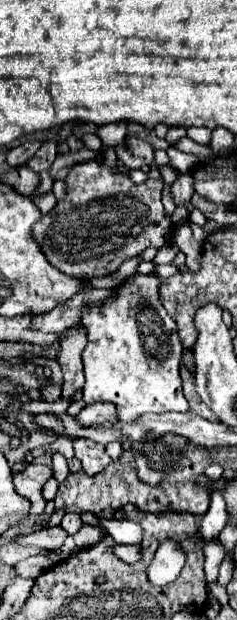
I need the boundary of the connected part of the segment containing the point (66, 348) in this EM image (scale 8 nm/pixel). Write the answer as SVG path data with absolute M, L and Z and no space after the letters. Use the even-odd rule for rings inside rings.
M74 327L64 333L66 333L66 337L60 343L60 353L58 353L58 363L64 373L62 399L72 401L76 397L76 393L80 393L84 387L82 351L84 351L88 339L86 339L86 333L78 333Z

